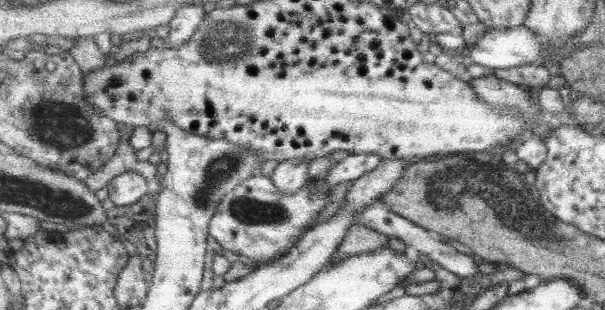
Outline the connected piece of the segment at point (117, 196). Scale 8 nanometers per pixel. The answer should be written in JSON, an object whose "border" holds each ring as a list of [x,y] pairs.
{"border":[[[128,171],[118,175],[108,187],[109,199],[116,206],[134,205],[148,194],[148,183],[140,173]]]}

